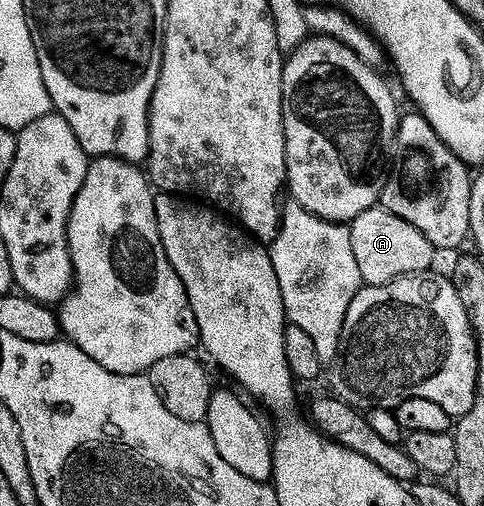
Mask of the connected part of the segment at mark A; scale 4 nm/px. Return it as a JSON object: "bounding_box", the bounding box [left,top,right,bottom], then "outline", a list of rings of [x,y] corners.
{"bounding_box":[347,206,435,284],"outline":[[[380,206],[363,210],[363,214],[348,221],[347,227],[351,238],[351,254],[355,254],[355,266],[359,266],[359,274],[365,284],[386,284],[400,276],[409,276],[413,272],[424,273],[428,269],[425,267],[432,262],[435,255],[433,244],[427,242],[427,238],[423,238],[423,234],[419,234],[419,230],[411,226],[411,222],[403,222],[399,214],[391,214],[391,210]]]}

